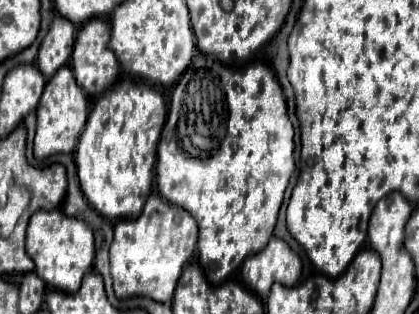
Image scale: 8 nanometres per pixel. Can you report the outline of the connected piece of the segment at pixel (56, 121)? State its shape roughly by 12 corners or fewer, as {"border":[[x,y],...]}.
{"border":[[69,67],[37,107],[35,157],[71,153],[87,121],[87,95]]}

